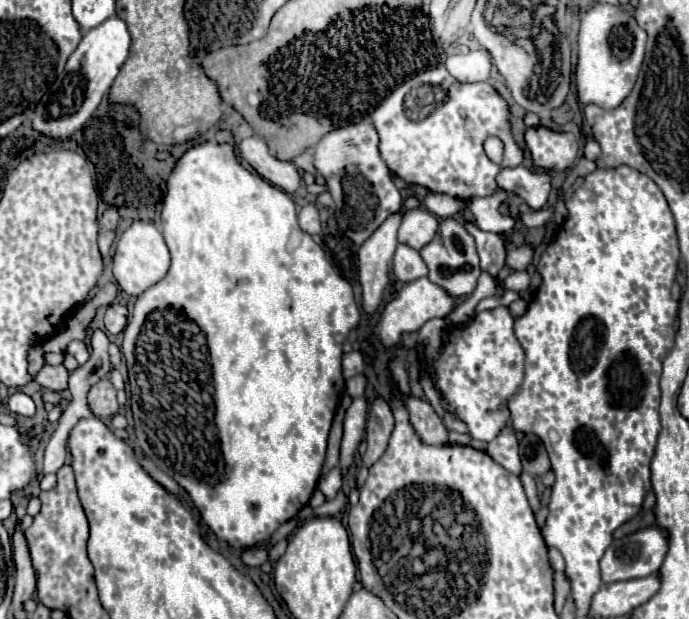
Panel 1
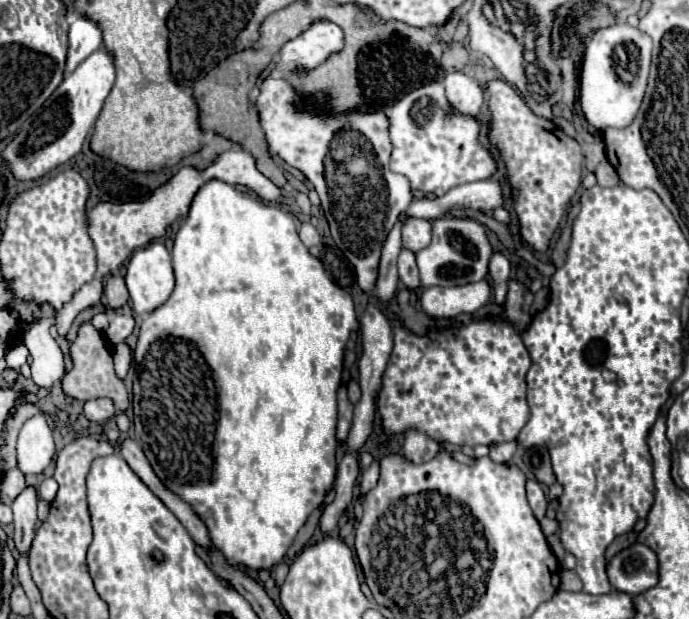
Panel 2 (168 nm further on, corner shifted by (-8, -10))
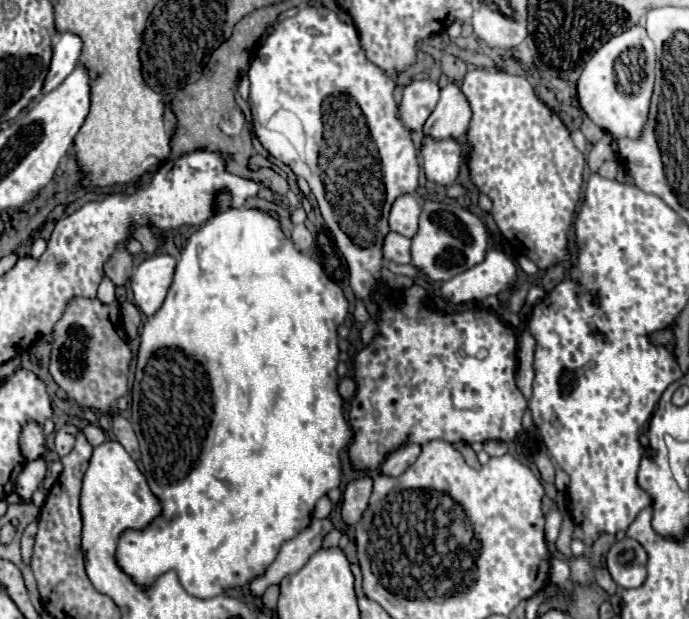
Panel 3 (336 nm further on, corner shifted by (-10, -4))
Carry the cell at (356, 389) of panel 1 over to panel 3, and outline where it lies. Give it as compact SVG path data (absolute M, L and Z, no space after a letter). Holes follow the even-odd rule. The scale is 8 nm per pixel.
M350 376L342 378L342 380L340 380L340 384L338 384L338 392L340 392L340 396L342 396L342 398L352 400L352 398L356 396L356 382L354 382Z

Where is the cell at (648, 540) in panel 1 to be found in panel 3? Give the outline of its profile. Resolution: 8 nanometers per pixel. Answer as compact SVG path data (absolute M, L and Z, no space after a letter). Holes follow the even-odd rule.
M634 538L616 542L606 556L606 566L620 588L642 586L646 580L646 562L648 554Z

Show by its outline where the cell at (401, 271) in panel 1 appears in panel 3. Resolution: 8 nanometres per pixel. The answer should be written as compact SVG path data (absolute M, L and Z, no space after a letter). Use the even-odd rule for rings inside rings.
M390 232L384 244L384 260L394 260L396 264L410 264L412 262L410 240L396 232Z

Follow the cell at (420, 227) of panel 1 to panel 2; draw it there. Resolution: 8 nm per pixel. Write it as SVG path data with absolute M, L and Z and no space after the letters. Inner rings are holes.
M402 214L400 220L402 220L402 246L404 248L418 252L430 244L432 226L428 220L408 218L406 214Z

